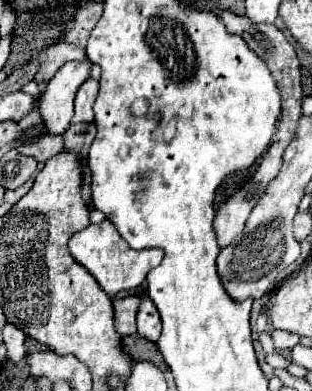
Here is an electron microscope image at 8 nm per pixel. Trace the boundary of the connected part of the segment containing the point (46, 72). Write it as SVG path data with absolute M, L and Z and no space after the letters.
M57 43L43 49L35 59L39 61L39 69L35 73L35 81L39 83L39 81L49 81L57 73L57 69L63 67L67 61L83 61L85 51L75 45Z

